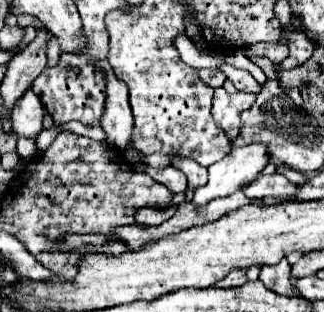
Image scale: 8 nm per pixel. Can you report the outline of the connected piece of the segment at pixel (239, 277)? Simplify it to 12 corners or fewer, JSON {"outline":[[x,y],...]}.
{"outline":[[231,271],[225,279],[215,285],[241,287],[245,279],[245,271]]}

